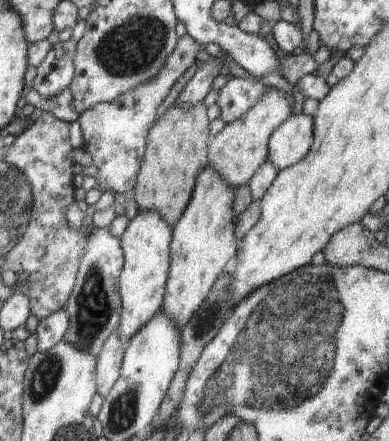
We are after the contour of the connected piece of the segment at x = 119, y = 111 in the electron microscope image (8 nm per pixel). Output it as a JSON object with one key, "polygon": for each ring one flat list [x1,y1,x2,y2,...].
{"polygon":[[187,34,178,38,173,52,165,60,165,66,153,80,121,94,113,102,95,104,93,108,80,113,78,121,84,139,81,147,87,154,91,154,92,164,97,166,96,180,101,192,110,190,122,193,126,190,130,191,136,184,145,152,146,136,157,120,157,110,175,82,192,64,195,64,200,48,201,44]]}

